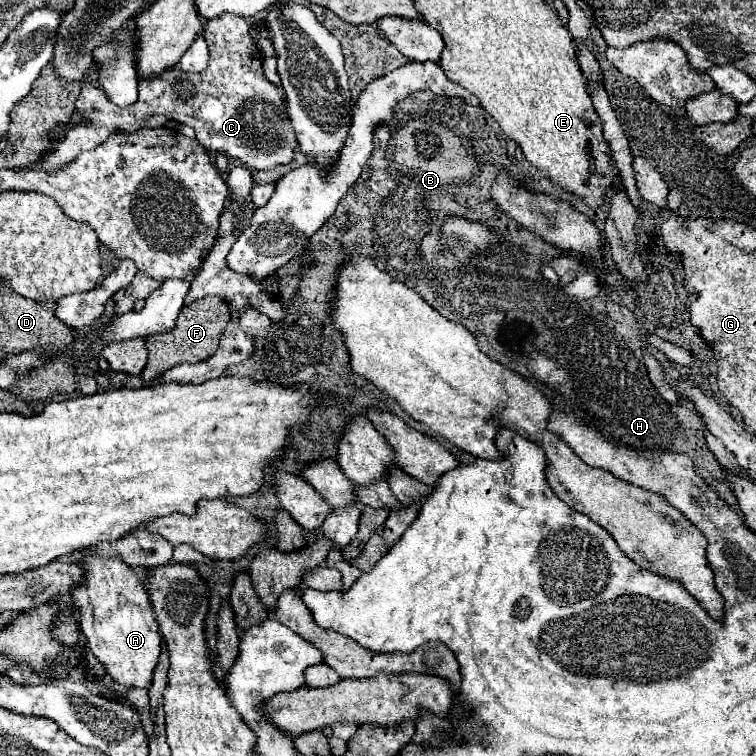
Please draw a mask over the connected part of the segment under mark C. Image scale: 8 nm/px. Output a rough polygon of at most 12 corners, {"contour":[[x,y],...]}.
{"contour":[[246,18],[206,22],[208,68],[168,68],[116,108],[90,82],[54,174],[114,132],[192,126],[268,170],[298,142]]}

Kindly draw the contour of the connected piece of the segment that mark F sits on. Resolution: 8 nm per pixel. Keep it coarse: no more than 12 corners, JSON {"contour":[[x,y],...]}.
{"contour":[[222,298],[196,300],[145,338],[142,380],[210,358],[230,320]]}

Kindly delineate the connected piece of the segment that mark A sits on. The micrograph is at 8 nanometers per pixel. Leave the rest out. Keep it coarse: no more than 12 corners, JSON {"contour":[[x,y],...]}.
{"contour":[[88,556],[72,590],[106,674],[148,688],[162,634],[142,578]]}

